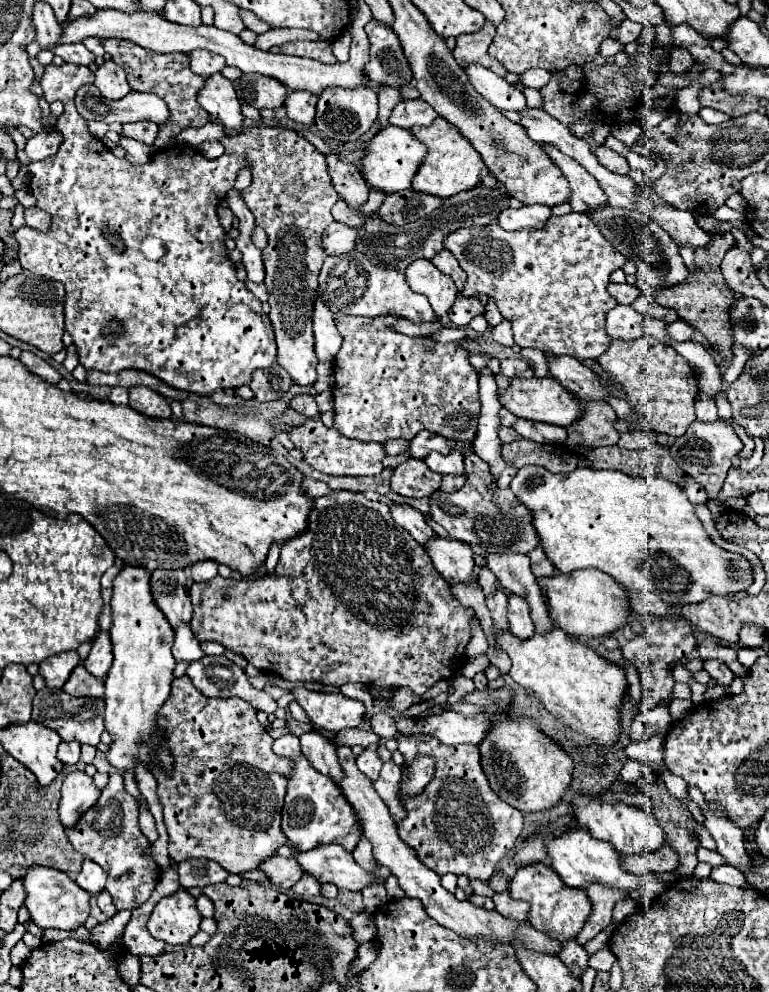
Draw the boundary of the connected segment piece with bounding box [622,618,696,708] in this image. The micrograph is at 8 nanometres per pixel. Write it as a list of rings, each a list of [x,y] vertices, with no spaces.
[[[682,618],[650,620],[646,630],[640,636],[636,636],[634,640],[630,640],[622,646],[622,654],[640,670],[644,698],[650,696],[650,708],[654,708],[660,700],[670,698],[670,694],[672,694],[674,680],[670,676],[670,670],[666,670],[666,666],[670,662],[684,662],[692,654],[694,646],[696,646],[694,628],[692,628],[692,624],[688,624]]]

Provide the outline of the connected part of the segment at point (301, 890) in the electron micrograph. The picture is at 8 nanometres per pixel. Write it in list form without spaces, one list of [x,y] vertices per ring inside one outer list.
[[[304,876],[298,884],[294,884],[292,886],[292,892],[296,892],[296,894],[304,894],[304,896],[316,896],[316,894],[320,894],[320,882],[312,876]]]

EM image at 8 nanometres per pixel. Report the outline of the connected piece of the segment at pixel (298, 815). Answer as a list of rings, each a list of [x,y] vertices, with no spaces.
[[[290,734],[282,736],[274,740],[272,748],[276,754],[288,756],[296,764],[292,772],[292,780],[286,790],[286,804],[282,808],[282,830],[288,836],[288,840],[294,844],[294,848],[298,852],[308,852],[322,844],[340,844],[342,848],[352,852],[358,844],[358,838],[362,836],[362,828],[354,808],[348,806],[336,784],[328,776],[320,774],[310,766],[306,756],[300,752],[300,740],[296,736]]]

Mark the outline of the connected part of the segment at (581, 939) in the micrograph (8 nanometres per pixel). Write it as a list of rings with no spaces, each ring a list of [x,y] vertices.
[[[590,884],[586,888],[586,894],[590,896],[590,902],[592,902],[592,914],[588,916],[584,928],[576,936],[576,942],[580,946],[584,946],[588,940],[592,940],[598,932],[602,932],[610,924],[616,902],[630,898],[628,892],[624,892],[620,888],[604,886],[604,884]]]

